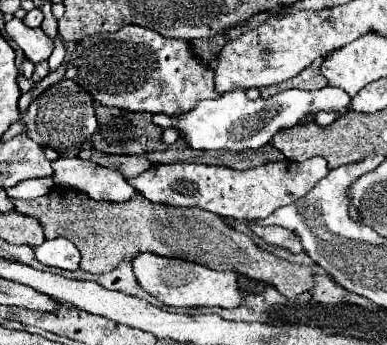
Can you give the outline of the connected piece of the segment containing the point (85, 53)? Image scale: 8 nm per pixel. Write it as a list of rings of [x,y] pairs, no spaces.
[[[125,25],[115,33],[97,33],[95,37],[85,37],[83,41],[77,43],[77,49],[69,55],[69,69],[65,73],[67,79],[79,83],[101,105],[163,115],[181,115],[193,109],[197,101],[219,97],[219,93],[215,93],[213,89],[213,75],[215,73],[211,71],[209,65],[205,63],[197,65],[197,57],[187,41],[169,39],[153,29],[145,29],[139,25]]]

